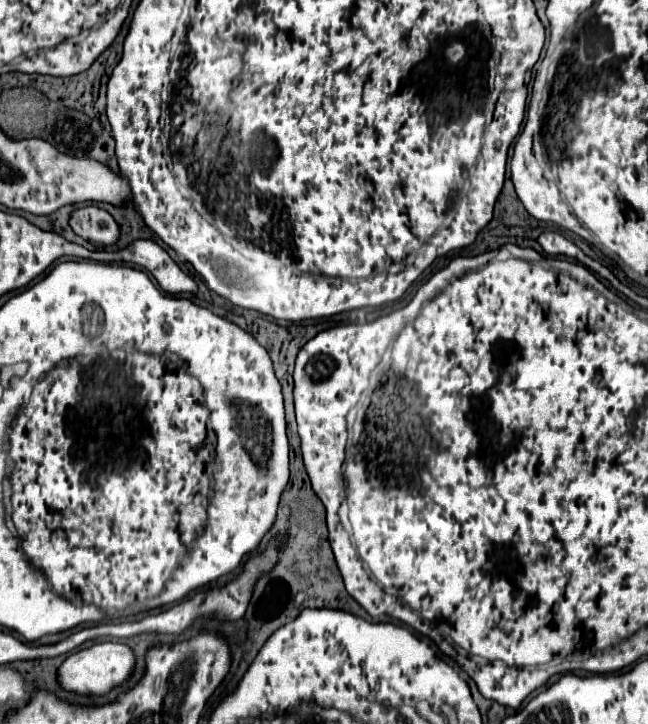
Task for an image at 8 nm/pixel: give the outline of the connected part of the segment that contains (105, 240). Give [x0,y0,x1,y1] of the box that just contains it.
[70,205,120,245]

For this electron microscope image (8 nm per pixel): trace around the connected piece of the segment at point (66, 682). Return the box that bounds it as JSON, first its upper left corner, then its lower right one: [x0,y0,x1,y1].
[58,643,134,695]

